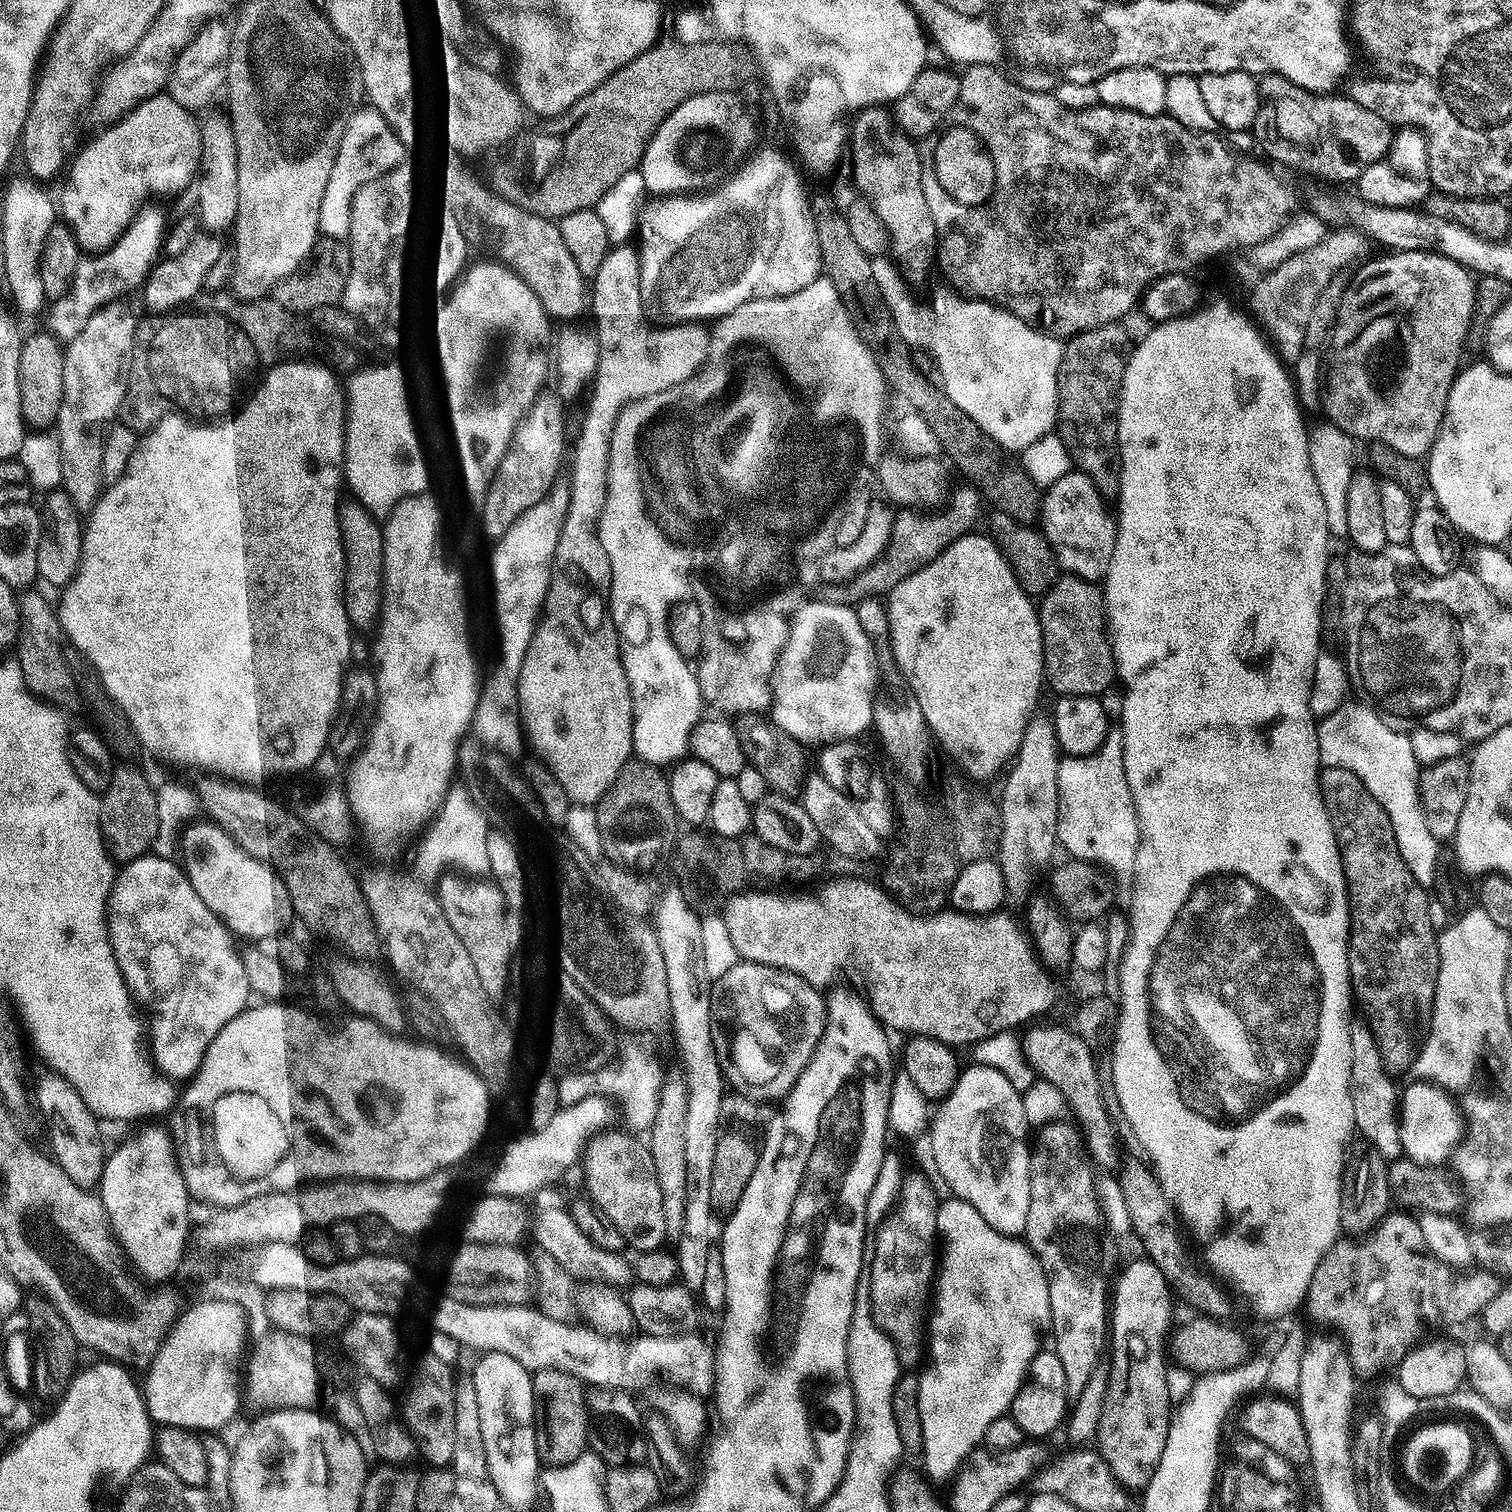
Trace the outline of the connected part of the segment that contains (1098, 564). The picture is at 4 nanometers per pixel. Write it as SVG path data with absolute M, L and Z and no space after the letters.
M1069 470L1058 481L1045 489L1041 497L1040 530L1044 533L1056 558L1057 567L1067 575L1077 576L1092 583L1101 581L1108 572L1116 541L1116 525L1112 514L1108 514L1106 502L1087 475L1079 470Z

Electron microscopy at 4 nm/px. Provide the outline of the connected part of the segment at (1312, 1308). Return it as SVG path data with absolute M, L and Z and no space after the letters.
M1396 1210L1385 1216L1363 1238L1357 1240L1352 1238L1337 1239L1336 1243L1330 1246L1330 1250L1326 1250L1326 1254L1318 1262L1318 1266L1310 1278L1308 1295L1304 1297L1303 1307L1308 1308L1308 1316L1314 1323L1321 1324L1324 1328L1333 1328L1344 1339L1342 1348L1348 1355L1349 1363L1352 1364L1352 1371L1361 1377L1363 1377L1362 1375L1372 1376L1375 1372L1382 1371L1383 1368L1395 1369L1400 1361L1404 1359L1405 1354L1421 1343L1422 1337L1425 1335L1425 1332L1420 1328L1420 1296L1416 1296L1416 1292L1420 1292L1420 1288L1412 1288L1412 1284L1416 1284L1416 1252L1420 1252L1420 1243L1423 1241L1419 1219L1407 1211Z

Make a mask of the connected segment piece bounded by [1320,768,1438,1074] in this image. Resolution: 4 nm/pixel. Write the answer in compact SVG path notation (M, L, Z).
M1324 768L1320 773L1320 792L1324 795L1324 805L1328 816L1332 820L1332 829L1336 835L1336 841L1340 847L1340 857L1344 863L1344 880L1348 883L1348 979L1352 982L1352 994L1355 1003L1358 1005L1358 1012L1364 1015L1363 1023L1373 1035L1377 1044L1378 1054L1384 1064L1384 1071L1388 1074L1394 1072L1407 1073L1411 1069L1414 1058L1420 1053L1420 1046L1424 1042L1428 1031L1428 1021L1432 1018L1432 1007L1434 1006L1434 990L1438 982L1438 946L1436 945L1437 929L1432 929L1433 917L1424 912L1424 897L1421 893L1426 889L1406 870L1406 862L1398 854L1398 846L1394 838L1394 830L1386 810L1375 800L1372 795L1362 786L1362 782L1350 770L1341 768Z

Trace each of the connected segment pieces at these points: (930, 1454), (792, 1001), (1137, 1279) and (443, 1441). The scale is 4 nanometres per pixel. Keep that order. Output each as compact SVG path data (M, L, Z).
M955 1198L947 1199L941 1199L936 1209L936 1231L942 1241L942 1255L938 1260L939 1272L934 1281L934 1307L931 1309L930 1323L926 1328L927 1335L930 1337L930 1359L927 1361L928 1369L919 1373L920 1385L918 1386L918 1412L922 1414L922 1436L924 1438L922 1468L933 1481L944 1479L947 1481L949 1478L955 1477L965 1458L984 1444L984 1435L990 1427L990 1422L994 1422L994 1418L1005 1415L1011 1409L1018 1390L1028 1378L1028 1368L1032 1365L1032 1360L1042 1351L1040 1335L1043 1332L1045 1335L1046 1329L1052 1322L1048 1279L1039 1258L1032 1253L1032 1249L1028 1247L1027 1243L1023 1239L1007 1236L994 1230L994 1226L990 1226L990 1222L986 1222L986 1218L982 1218L982 1214L978 1214L978 1210L974 1210L974 1206L970 1206L970 1202Z
M749 960L736 965L720 980L720 996L724 999L724 1016L732 1023L732 1064L740 1080L757 1101L783 1101L798 1082L802 1070L816 1053L826 1023L826 1000L821 989L790 970L755 964Z
M1147 1258L1139 1259L1140 1260L1130 1261L1121 1272L1119 1269L1118 1275L1114 1280L1114 1291L1110 1296L1110 1352L1112 1348L1112 1360L1110 1359L1110 1363L1108 1364L1108 1389L1104 1395L1102 1418L1098 1422L1094 1433L1094 1439L1096 1439L1097 1444L1095 1444L1095 1447L1098 1449L1100 1457L1108 1463L1110 1470L1114 1474L1114 1478L1124 1490L1131 1490L1130 1488L1140 1488L1139 1490L1147 1489L1149 1485L1151 1485L1148 1483L1154 1480L1154 1477L1157 1475L1160 1467L1160 1459L1162 1458L1162 1450L1163 1447L1166 1446L1170 1405L1173 1403L1170 1394L1167 1392L1167 1372L1169 1365L1166 1363L1166 1337L1169 1335L1169 1327L1172 1322L1174 1293L1172 1289L1169 1288L1166 1278L1162 1278L1162 1270L1158 1270L1158 1266L1154 1266L1152 1261Z
M431 1354L416 1364L412 1377L408 1380L408 1389L404 1392L402 1419L410 1435L416 1440L419 1455L424 1455L428 1464L451 1465L456 1438L456 1376L449 1361Z

